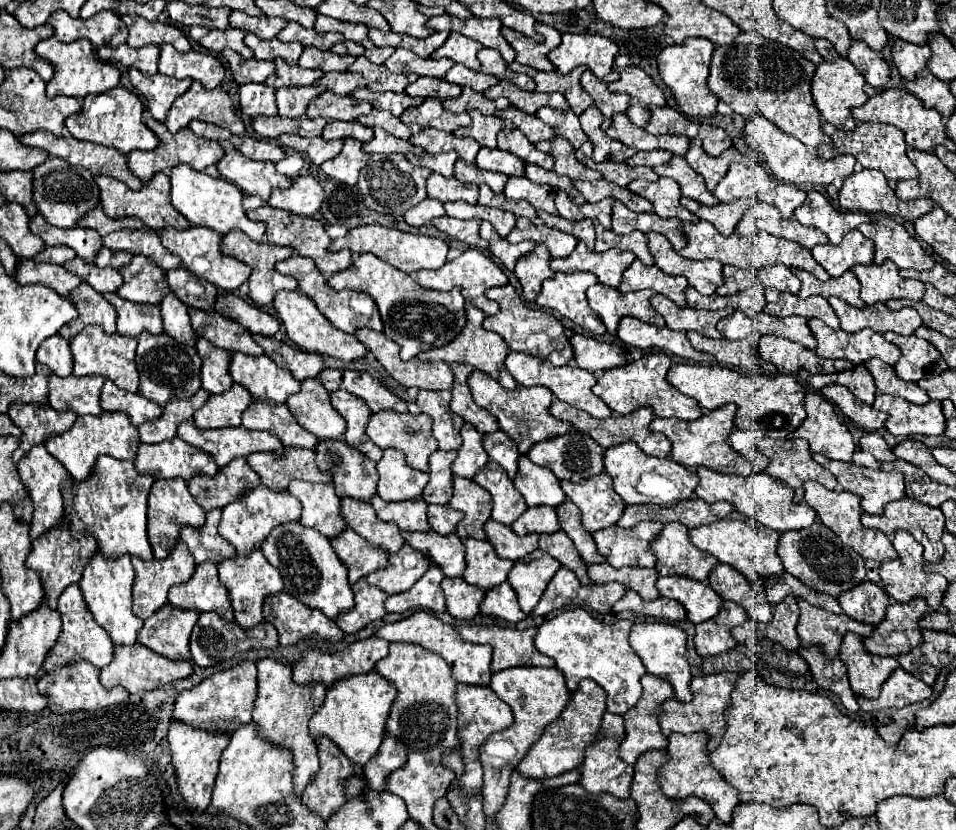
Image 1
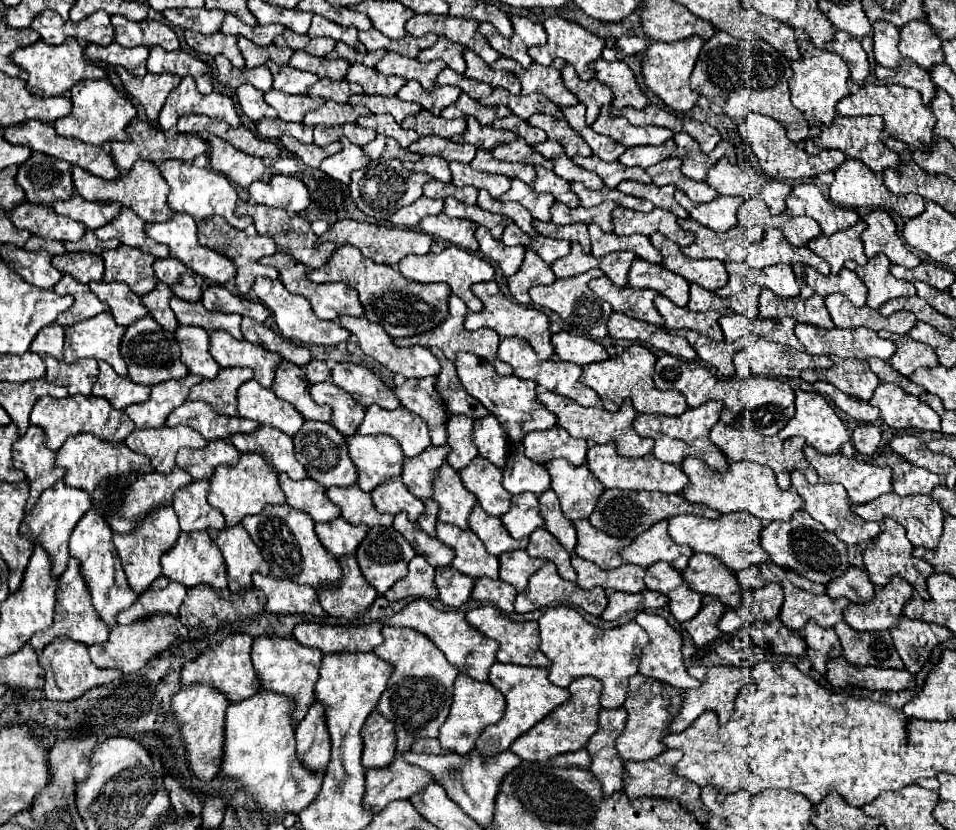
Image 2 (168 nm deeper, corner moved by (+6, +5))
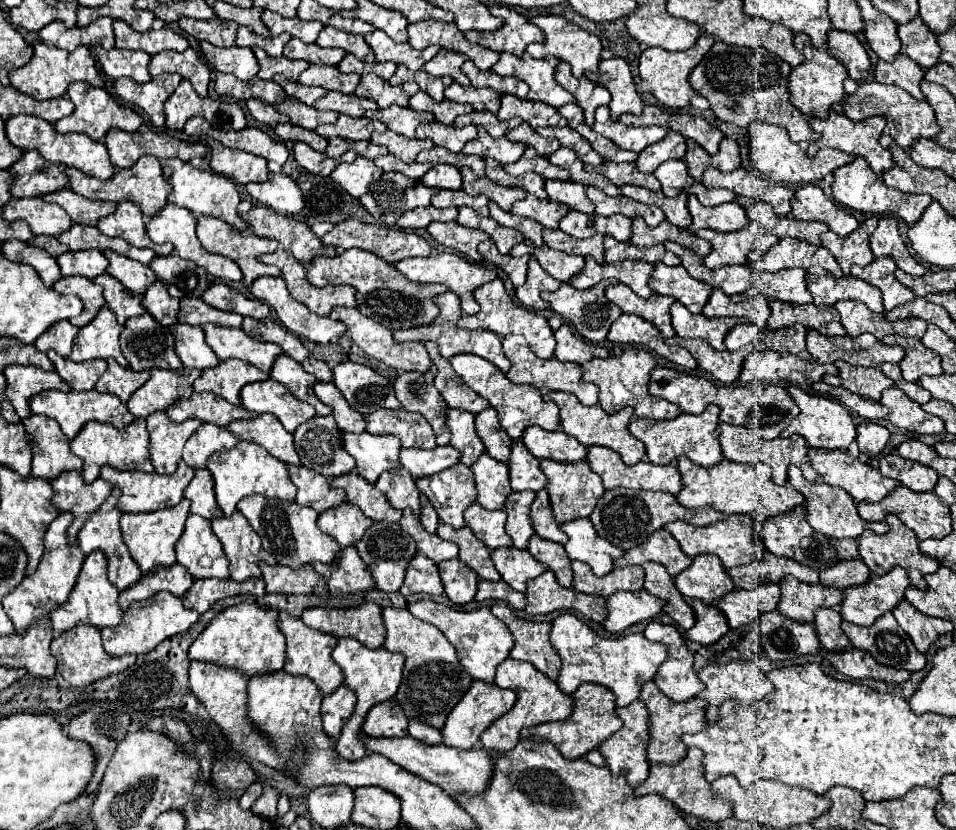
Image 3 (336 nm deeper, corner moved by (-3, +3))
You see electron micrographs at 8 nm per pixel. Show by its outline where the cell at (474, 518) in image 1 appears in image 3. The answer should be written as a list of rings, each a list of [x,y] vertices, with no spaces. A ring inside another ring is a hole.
[[[456,463],[442,473],[416,481],[418,489],[430,499],[442,523],[456,529],[464,527],[464,511],[476,501],[476,487],[470,467]]]

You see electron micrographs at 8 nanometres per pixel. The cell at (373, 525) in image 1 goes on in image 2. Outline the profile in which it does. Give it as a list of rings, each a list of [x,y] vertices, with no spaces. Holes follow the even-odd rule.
[[[357,485],[329,487],[325,493],[341,509],[341,515],[353,525],[393,525],[393,517],[387,513],[379,513],[371,501],[371,495],[361,491]]]

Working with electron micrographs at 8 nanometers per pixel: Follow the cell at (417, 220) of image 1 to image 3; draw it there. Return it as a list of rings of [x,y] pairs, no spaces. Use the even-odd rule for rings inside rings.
[[[428,205],[428,207],[420,207],[420,209],[412,209],[406,211],[400,219],[398,219],[398,227],[400,229],[426,229],[432,221],[454,221],[458,215],[456,207],[446,207],[444,211]]]

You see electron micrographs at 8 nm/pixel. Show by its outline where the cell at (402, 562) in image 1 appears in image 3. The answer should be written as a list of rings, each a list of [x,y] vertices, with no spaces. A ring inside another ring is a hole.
[[[376,521],[364,533],[360,543],[356,543],[356,549],[358,549],[358,555],[362,557],[362,561],[366,563],[368,571],[372,573],[372,579],[374,579],[376,587],[386,591],[386,593],[394,593],[394,591],[400,589],[400,585],[404,583],[408,563],[416,555],[414,539],[406,531],[402,531],[402,527],[398,523],[388,523],[388,521]]]

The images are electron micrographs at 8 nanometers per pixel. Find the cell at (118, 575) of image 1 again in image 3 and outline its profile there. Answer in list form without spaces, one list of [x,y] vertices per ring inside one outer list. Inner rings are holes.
[[[112,489],[108,499],[94,511],[92,517],[86,519],[86,523],[82,525],[82,529],[78,533],[78,545],[80,545],[84,555],[90,555],[92,551],[102,551],[106,555],[106,559],[108,559],[108,579],[110,579],[110,583],[118,591],[124,591],[124,589],[136,585],[142,575],[140,575],[140,569],[136,567],[134,559],[130,557],[130,551],[128,551],[126,543],[122,541],[122,533],[120,533],[120,517],[122,517],[122,513],[116,509],[118,497],[120,497],[120,491]]]

